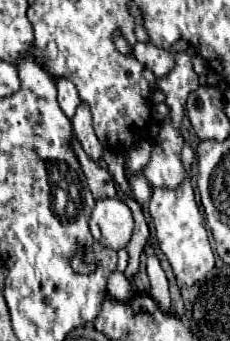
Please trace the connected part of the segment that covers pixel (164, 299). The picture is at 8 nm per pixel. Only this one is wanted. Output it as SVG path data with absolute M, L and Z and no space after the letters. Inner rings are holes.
M148 243L146 245L146 251L148 251L148 277L150 277L150 283L152 283L152 289L150 289L150 297L158 303L158 307L164 311L164 313L170 313L170 293L168 293L168 281L166 281L166 275L160 267L160 261L156 259L154 251L150 251L152 245Z

